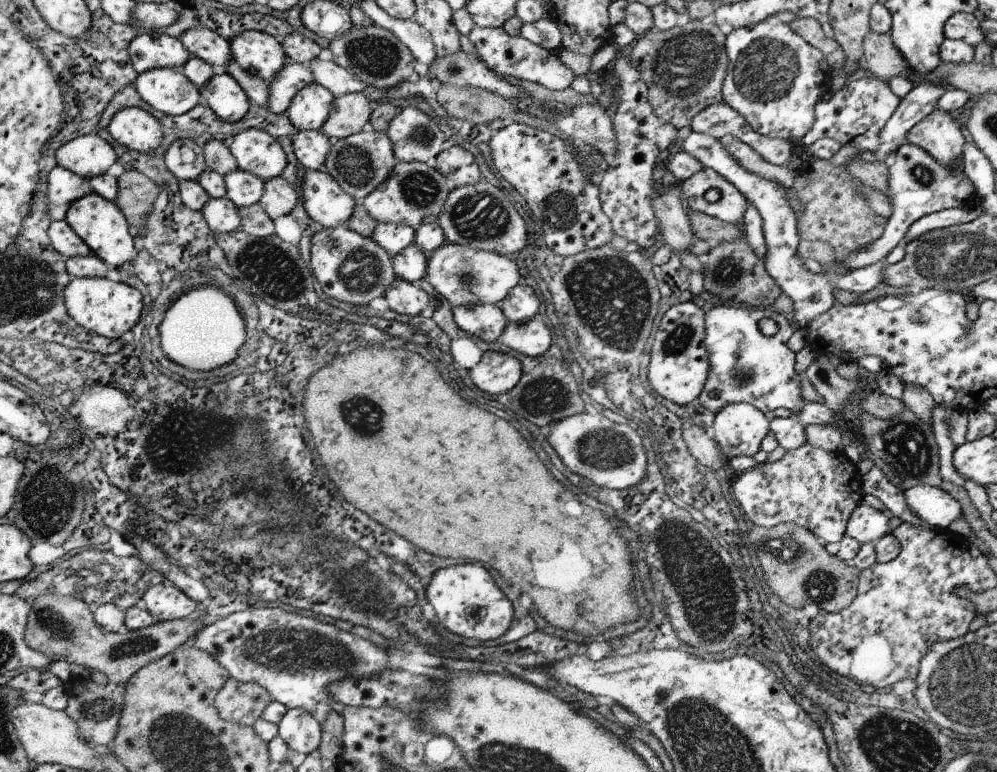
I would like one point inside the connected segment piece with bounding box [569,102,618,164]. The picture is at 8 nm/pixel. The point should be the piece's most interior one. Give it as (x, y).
(592, 125)

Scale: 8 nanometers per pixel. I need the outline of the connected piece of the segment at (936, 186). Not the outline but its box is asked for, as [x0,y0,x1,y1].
[843,142,981,271]

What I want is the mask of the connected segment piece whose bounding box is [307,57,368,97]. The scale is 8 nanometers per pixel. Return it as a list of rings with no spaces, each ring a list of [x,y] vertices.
[[[313,58],[307,65],[313,80],[327,88],[334,97],[350,93],[362,93],[368,84],[356,78],[349,70],[338,66],[334,61]]]

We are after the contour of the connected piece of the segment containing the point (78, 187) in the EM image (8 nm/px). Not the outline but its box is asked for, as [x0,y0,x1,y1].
[47,167,92,220]

